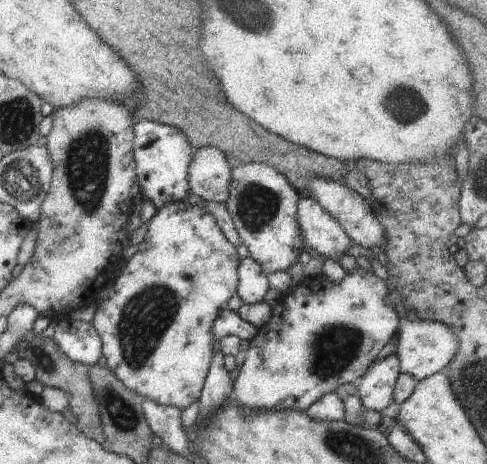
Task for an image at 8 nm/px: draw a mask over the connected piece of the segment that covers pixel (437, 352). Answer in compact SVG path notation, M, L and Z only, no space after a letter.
M401 320L398 327L395 358L398 362L398 370L405 373L415 381L421 381L430 375L440 372L449 360L453 358L455 350L457 350L457 340L451 334L451 330L447 330L443 324L433 322L431 320Z

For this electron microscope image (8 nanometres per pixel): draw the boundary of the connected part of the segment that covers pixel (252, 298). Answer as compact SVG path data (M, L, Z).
M253 258L239 260L238 298L242 304L256 304L263 301L268 285L266 276Z

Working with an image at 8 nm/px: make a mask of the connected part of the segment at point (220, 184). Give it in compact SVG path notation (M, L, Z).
M217 148L197 149L188 172L189 188L197 200L219 204L227 200L231 168Z

